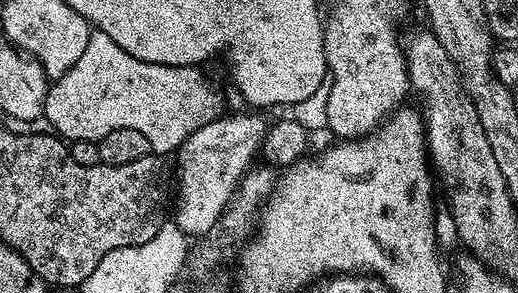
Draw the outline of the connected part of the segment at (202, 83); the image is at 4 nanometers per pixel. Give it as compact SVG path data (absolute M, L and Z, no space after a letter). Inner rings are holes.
M93 31L89 34L83 55L79 55L79 63L75 63L71 71L67 71L50 84L49 93L45 96L43 117L54 125L52 128L62 138L70 142L99 142L111 135L111 131L131 127L131 131L140 131L147 143L151 143L154 154L173 155L193 132L222 116L221 97L217 94L216 87L200 73L201 71L196 65L156 65L140 61L123 51L123 47L119 47L119 43L111 39L111 35Z

